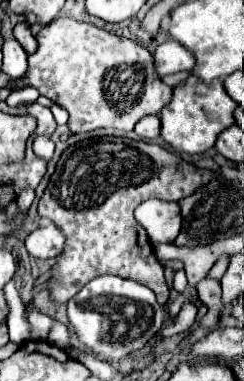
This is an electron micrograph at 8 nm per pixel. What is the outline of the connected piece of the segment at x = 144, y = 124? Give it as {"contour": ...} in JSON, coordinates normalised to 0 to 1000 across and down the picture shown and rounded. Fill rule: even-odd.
{"contour":[[[602,302],[553,328],[553,349],[586,365],[635,365],[652,354],[652,344],[660,344],[660,323],[652,323],[643,302]]]}

